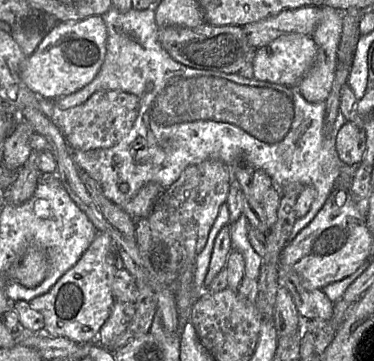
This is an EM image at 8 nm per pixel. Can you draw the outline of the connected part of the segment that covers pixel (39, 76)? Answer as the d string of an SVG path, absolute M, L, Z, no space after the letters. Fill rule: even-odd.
M101 16L78 21L58 22L42 39L37 49L21 65L20 77L39 97L55 100L89 84L104 62L107 29Z

